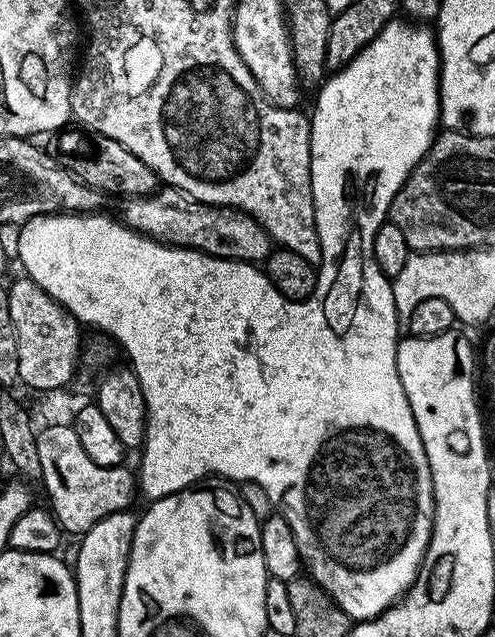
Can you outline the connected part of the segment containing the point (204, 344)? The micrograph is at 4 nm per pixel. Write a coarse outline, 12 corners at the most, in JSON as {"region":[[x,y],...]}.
{"region":[[396,17],[318,88],[308,299],[104,213],[19,263],[128,355],[147,501],[248,479],[353,621],[435,524],[373,257],[436,137]]}

